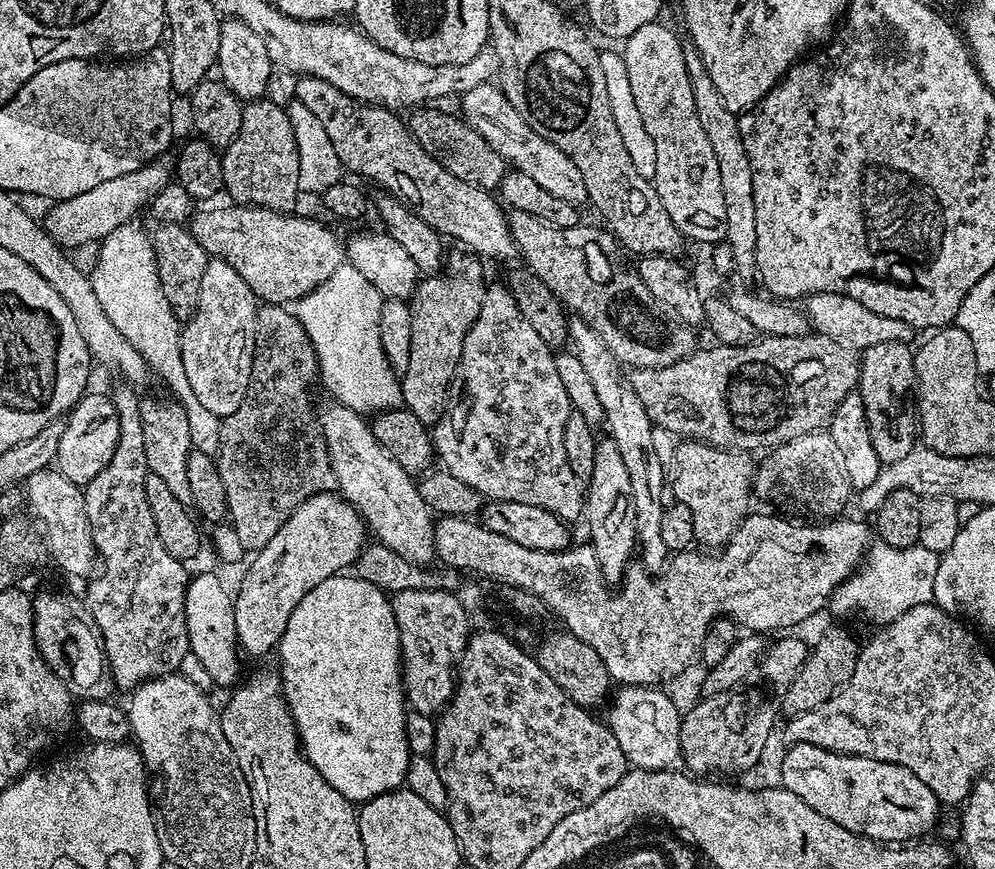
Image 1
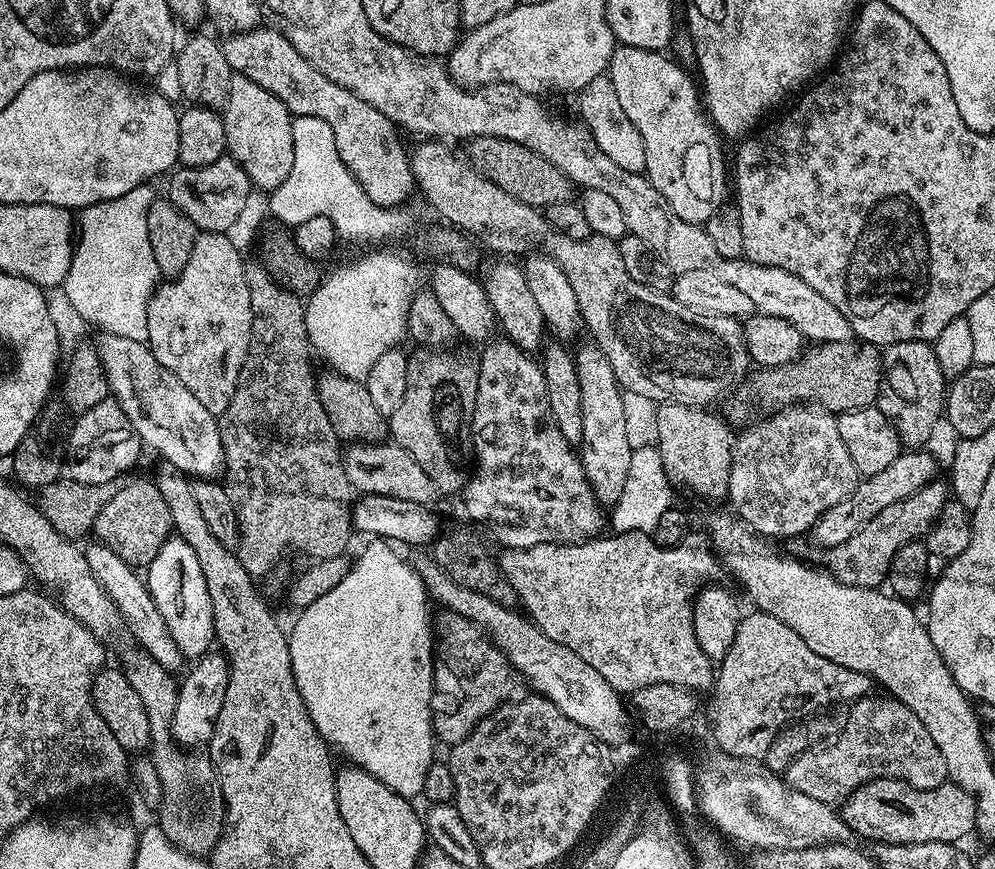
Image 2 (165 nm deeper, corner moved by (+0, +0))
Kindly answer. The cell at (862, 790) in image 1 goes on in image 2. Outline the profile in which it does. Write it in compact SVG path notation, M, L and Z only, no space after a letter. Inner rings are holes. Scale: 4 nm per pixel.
M875 778L854 789L842 809L843 820L853 834L882 844L956 844L963 836L973 835L976 827L974 798L951 782L937 788L914 788L899 778Z

